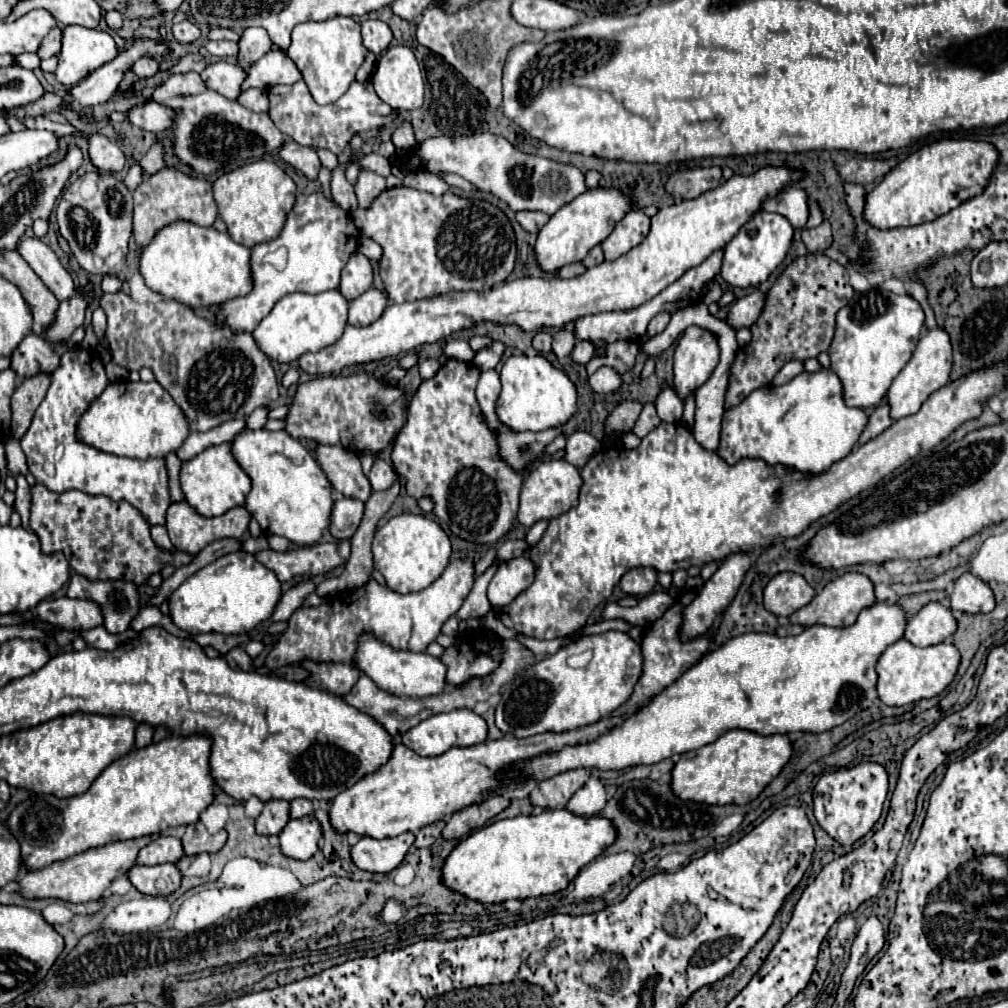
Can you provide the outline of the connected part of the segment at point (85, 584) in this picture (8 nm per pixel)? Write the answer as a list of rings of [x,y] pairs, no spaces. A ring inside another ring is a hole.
[[[74,574],[68,582],[66,596],[96,602],[104,610],[104,626],[108,626],[112,634],[126,632],[132,616],[140,612],[138,588],[130,582],[90,582]]]

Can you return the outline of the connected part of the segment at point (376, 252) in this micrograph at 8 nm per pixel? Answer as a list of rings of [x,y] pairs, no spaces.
[[[366,236],[360,238],[358,250],[360,250],[366,258],[370,258],[370,260],[380,260],[380,256],[382,256],[382,248],[380,248],[372,238],[366,238]]]

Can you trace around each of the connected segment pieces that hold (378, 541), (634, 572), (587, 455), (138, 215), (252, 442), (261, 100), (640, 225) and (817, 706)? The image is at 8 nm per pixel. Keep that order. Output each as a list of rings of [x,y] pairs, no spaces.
[[[400,514],[390,518],[374,534],[372,544],[374,568],[386,578],[386,584],[394,592],[418,592],[430,586],[448,566],[452,556],[452,542],[442,526],[424,514]]]
[[[632,568],[620,580],[620,590],[630,596],[646,596],[656,586],[654,568]]]
[[[574,432],[572,436],[568,436],[564,460],[576,468],[582,468],[600,448],[602,448],[602,444],[588,432]]]
[[[162,168],[134,190],[134,238],[138,250],[146,246],[158,228],[174,220],[190,220],[198,226],[212,226],[218,216],[218,206],[212,194],[212,184],[206,178],[188,176],[176,168]]]
[[[242,430],[232,440],[232,454],[252,480],[252,490],[244,506],[256,518],[264,534],[284,536],[298,546],[316,544],[328,526],[334,500],[326,474],[302,442],[284,430]]]
[[[250,88],[250,90],[242,92],[242,94],[238,96],[238,102],[240,102],[244,108],[252,110],[252,112],[268,112],[268,106],[270,106],[266,92],[264,92],[264,90],[258,90],[258,88]]]
[[[632,210],[614,228],[614,232],[602,242],[606,260],[616,260],[642,244],[650,232],[650,218],[642,210]]]
[[[876,602],[872,608],[864,608],[856,620],[856,624],[848,628],[830,628],[830,626],[810,626],[804,628],[798,636],[780,638],[776,634],[760,634],[752,632],[746,636],[734,636],[724,642],[714,652],[708,652],[698,664],[682,672],[682,676],[664,688],[660,694],[652,696],[648,704],[640,706],[634,714],[626,716],[618,726],[610,732],[598,736],[586,744],[564,746],[558,752],[546,752],[534,758],[518,760],[510,768],[496,772],[496,780],[504,782],[508,778],[516,778],[520,782],[540,782],[548,780],[556,774],[574,768],[598,768],[598,770],[624,770],[632,766],[650,766],[674,754],[684,754],[698,750],[706,744],[712,744],[718,736],[728,730],[742,728],[762,736],[772,734],[790,734],[790,732],[826,732],[834,726],[844,724],[856,712],[866,692],[876,686],[876,660],[880,654],[904,636],[906,616],[904,610],[894,604]]]

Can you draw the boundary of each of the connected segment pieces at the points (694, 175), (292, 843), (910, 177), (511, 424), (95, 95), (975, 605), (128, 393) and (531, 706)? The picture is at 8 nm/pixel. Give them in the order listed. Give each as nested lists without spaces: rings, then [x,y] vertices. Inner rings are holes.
[[[716,166],[710,168],[692,168],[692,170],[682,170],[672,174],[666,180],[666,192],[672,198],[682,198],[682,200],[694,200],[702,196],[704,192],[716,188],[720,184],[722,170]]]
[[[304,816],[290,820],[280,832],[280,850],[284,856],[294,860],[308,860],[318,850],[322,828],[316,818]]]
[[[938,140],[924,146],[892,168],[886,178],[868,192],[864,216],[876,228],[918,226],[932,222],[966,200],[980,196],[988,186],[1000,152],[994,144],[982,140]]]
[[[510,356],[504,362],[500,380],[502,392],[496,402],[496,414],[512,432],[540,432],[562,426],[576,412],[574,384],[542,356]]]
[[[136,40],[132,48],[128,48],[126,52],[116,56],[112,62],[106,62],[102,68],[94,70],[90,76],[86,76],[76,86],[72,86],[68,90],[68,96],[70,96],[68,108],[72,112],[80,112],[84,108],[108,102],[114,96],[112,92],[116,92],[116,86],[120,84],[124,70],[132,66],[140,56],[144,56],[144,52],[152,56],[156,54],[164,56],[170,50],[162,44],[156,44],[154,40]]]
[[[966,572],[962,574],[950,592],[952,608],[968,614],[978,614],[978,612],[990,612],[994,610],[994,594],[990,586],[982,580],[978,580],[974,574]]]
[[[154,380],[154,382],[110,382],[106,390],[90,404],[90,408],[82,414],[76,438],[88,446],[94,446],[102,452],[116,454],[116,456],[128,456],[128,458],[158,458],[166,456],[172,450],[178,450],[186,436],[190,434],[186,418],[182,416],[182,410],[174,404],[172,396]]]
[[[604,632],[598,636],[582,636],[574,644],[558,650],[554,656],[532,664],[518,672],[500,690],[500,704],[496,708],[496,726],[514,738],[530,738],[544,732],[570,732],[584,728],[610,716],[616,708],[626,704],[634,684],[642,672],[642,652],[626,632]],[[592,650],[594,656],[586,668],[570,668],[566,664],[570,654]]]

